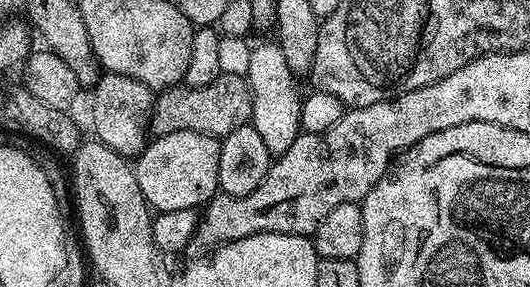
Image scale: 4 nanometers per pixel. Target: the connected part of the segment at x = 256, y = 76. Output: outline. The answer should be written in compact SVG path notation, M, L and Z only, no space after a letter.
M276 41L256 43L250 52L250 70L247 75L251 100L253 101L253 117L251 124L259 136L263 136L263 144L267 144L270 155L276 156L287 152L291 144L295 144L301 129L301 99L303 90L297 87L298 75L287 60L284 48Z

